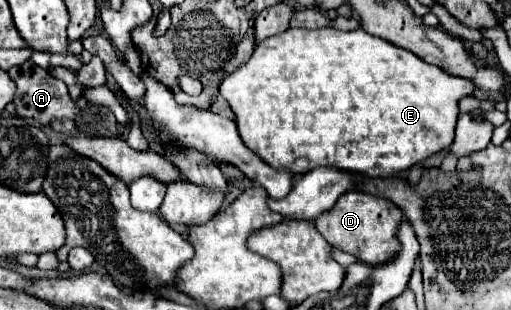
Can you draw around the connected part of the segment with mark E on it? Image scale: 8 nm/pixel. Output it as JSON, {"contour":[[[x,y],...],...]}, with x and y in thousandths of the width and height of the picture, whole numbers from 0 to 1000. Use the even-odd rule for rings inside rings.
{"contour":[[[705,87],[693,100],[564,94],[509,132],[481,210],[431,274],[434,313],[462,365],[474,455],[536,545],[568,545],[579,565],[618,539],[661,539],[720,571],[767,571],[798,552],[834,506],[877,481],[888,448],[900,319],[928,306],[928,274],[904,248],[869,242],[857,216],[728,119]]]}

